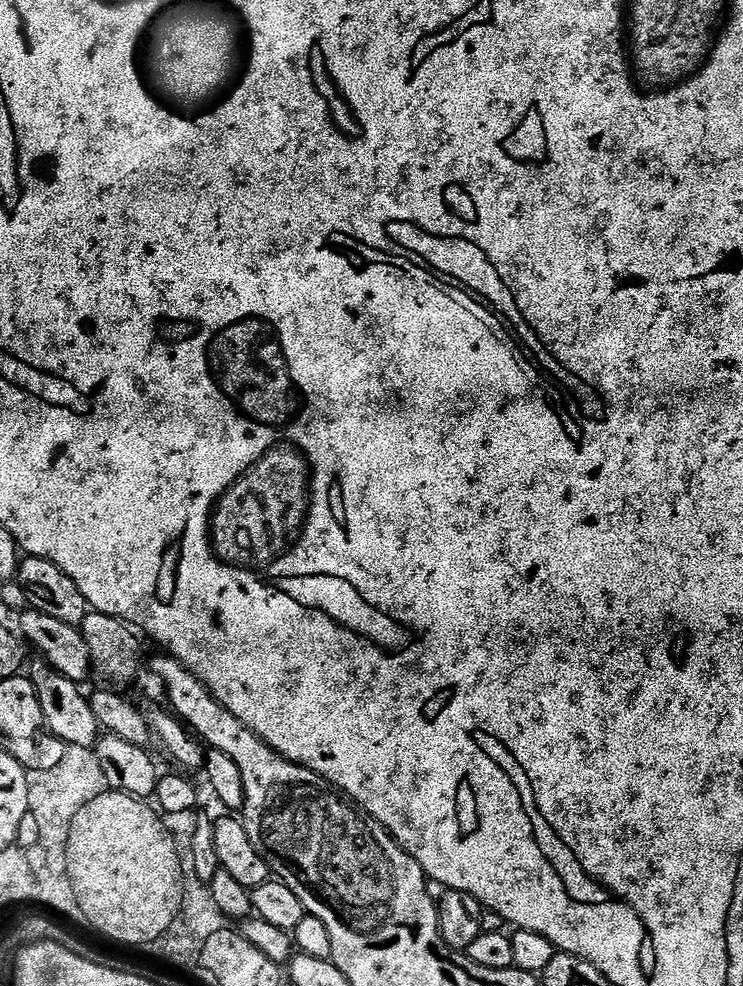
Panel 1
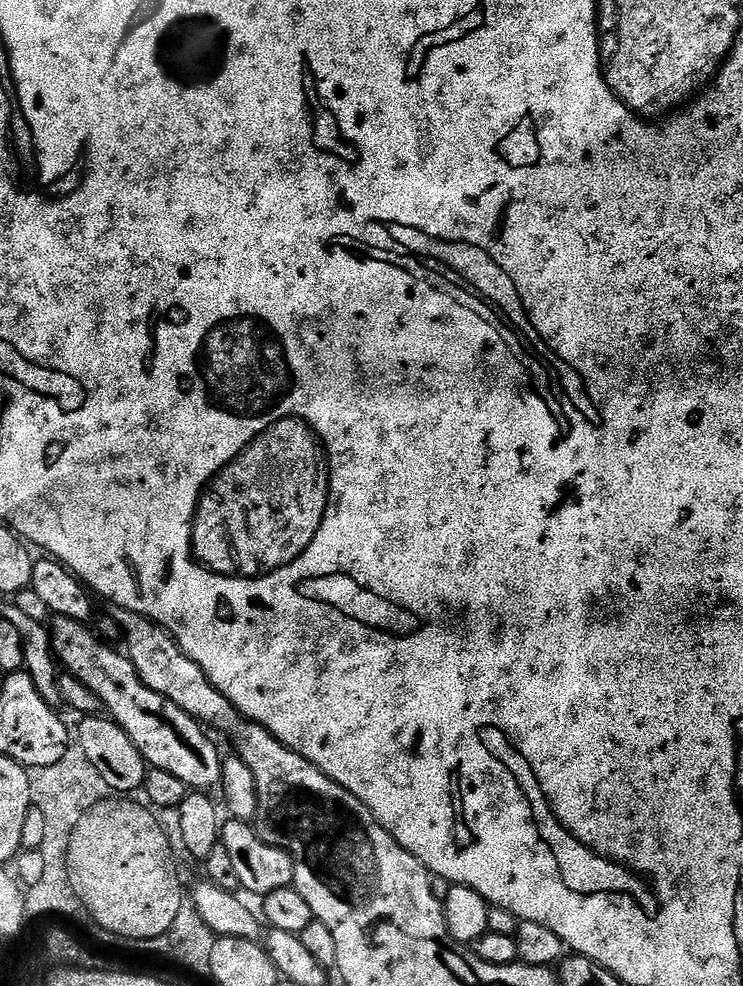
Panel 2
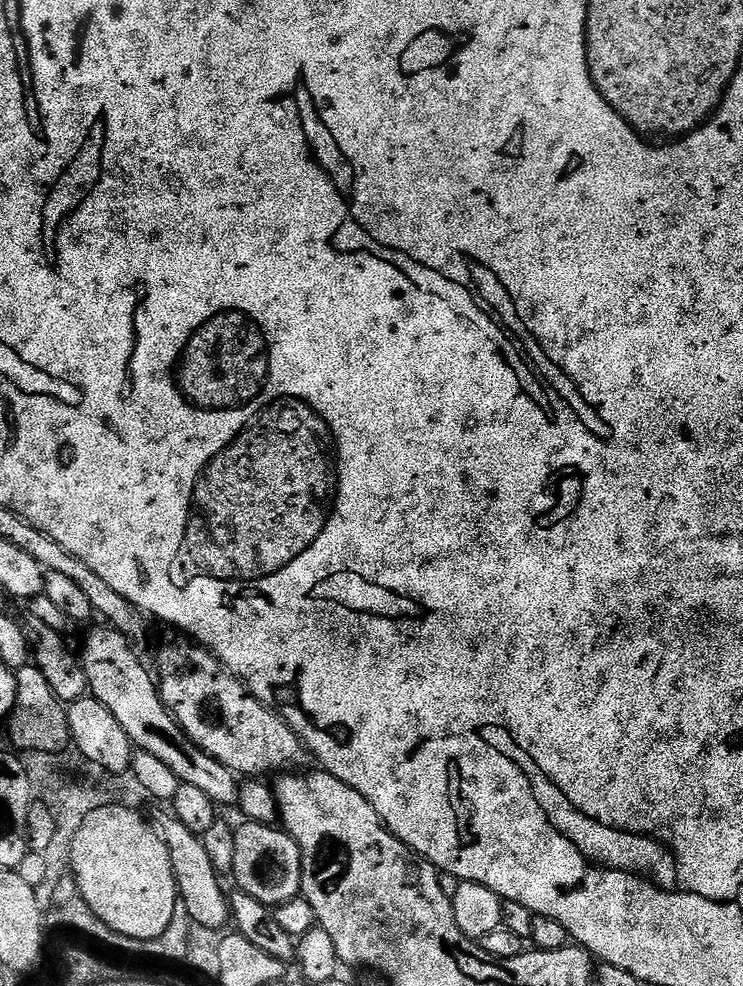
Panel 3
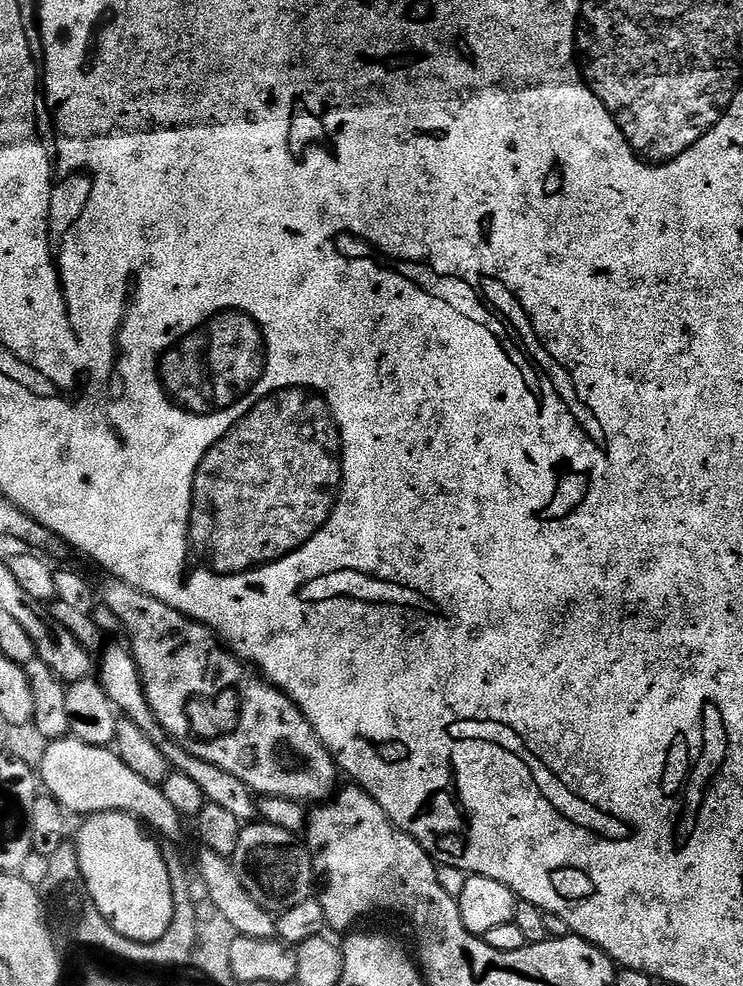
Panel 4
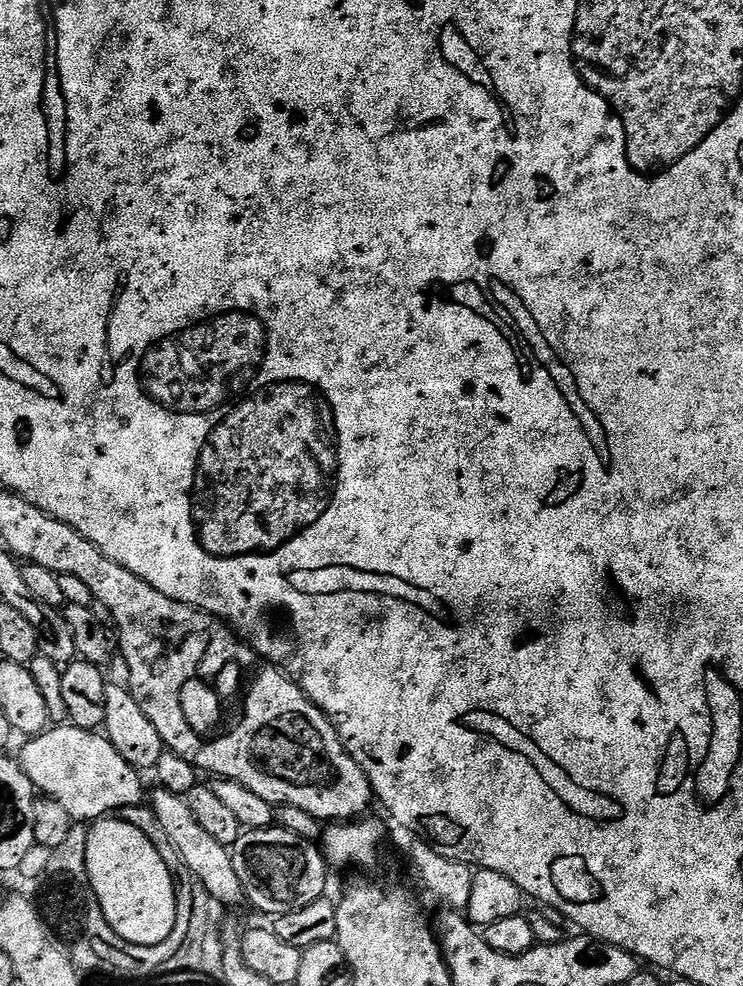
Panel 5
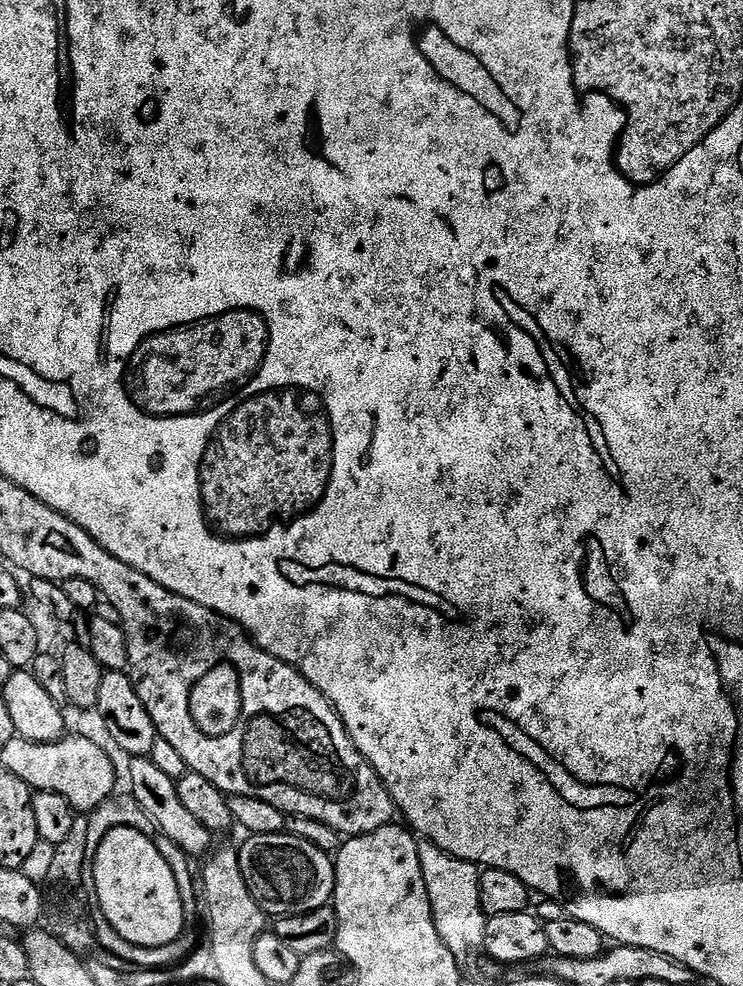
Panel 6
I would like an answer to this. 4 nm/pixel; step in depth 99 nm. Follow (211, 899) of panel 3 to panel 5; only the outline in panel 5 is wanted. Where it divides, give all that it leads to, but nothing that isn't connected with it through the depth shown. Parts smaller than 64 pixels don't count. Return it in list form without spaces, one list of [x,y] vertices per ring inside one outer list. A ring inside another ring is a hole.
[[[71,724],[55,725],[39,736],[31,737],[18,754],[18,762],[37,791],[65,807],[75,823],[91,823],[126,807],[139,806],[146,796],[141,773],[130,766],[107,737]]]

